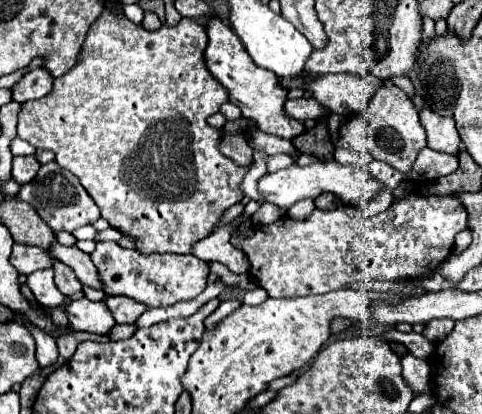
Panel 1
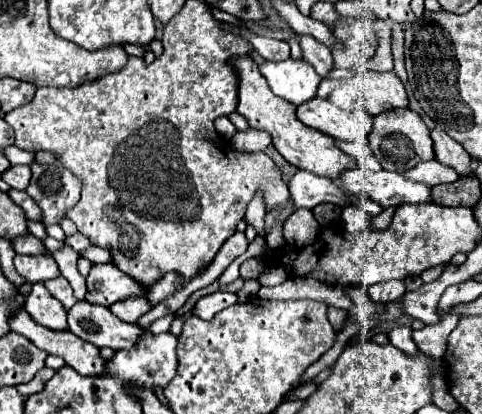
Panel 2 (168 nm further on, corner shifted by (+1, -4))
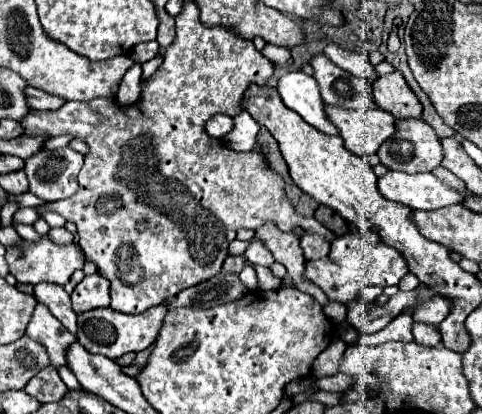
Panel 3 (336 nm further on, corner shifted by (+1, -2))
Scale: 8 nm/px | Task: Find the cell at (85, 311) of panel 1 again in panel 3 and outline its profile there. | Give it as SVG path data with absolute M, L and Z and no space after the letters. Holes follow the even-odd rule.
M166 305L152 307L152 309L148 309L140 315L126 315L126 313L114 311L110 307L92 309L88 313L78 315L78 335L76 335L76 339L88 353L104 355L104 357L110 357L110 359L122 357L122 355L132 353L132 351L138 353L138 351L148 349L148 345L154 343L156 335L160 333L164 315L166 315Z

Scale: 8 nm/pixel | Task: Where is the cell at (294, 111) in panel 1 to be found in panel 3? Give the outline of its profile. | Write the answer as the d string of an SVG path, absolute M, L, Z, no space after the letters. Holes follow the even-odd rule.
M328 107L326 113L330 121L338 125L344 147L358 157L374 155L380 145L396 133L396 119L382 109L348 111L340 107Z

